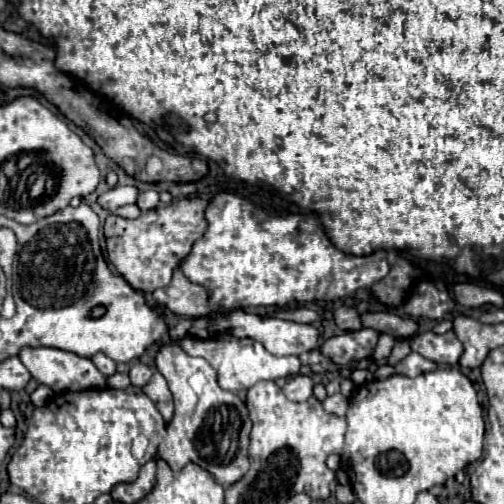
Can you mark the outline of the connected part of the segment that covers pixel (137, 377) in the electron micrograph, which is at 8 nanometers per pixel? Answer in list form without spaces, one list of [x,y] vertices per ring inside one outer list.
[[[133,362],[129,376],[131,376],[131,384],[133,386],[145,386],[149,382],[149,378],[153,376],[153,372],[151,372],[151,368],[147,364]]]

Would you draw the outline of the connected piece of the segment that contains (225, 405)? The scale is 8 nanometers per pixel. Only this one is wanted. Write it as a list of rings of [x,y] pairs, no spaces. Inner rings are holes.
[[[191,320],[177,322],[169,330],[171,342],[163,344],[155,356],[155,366],[165,376],[175,400],[175,414],[173,420],[167,424],[167,434],[159,444],[157,454],[173,470],[181,470],[187,462],[195,462],[201,468],[209,470],[219,484],[223,486],[235,484],[249,470],[247,446],[249,446],[251,420],[247,416],[245,402],[241,402],[237,394],[219,388],[217,372],[211,368],[211,364],[203,358],[189,356],[177,344],[177,340],[183,338],[189,328]],[[197,402],[199,410],[195,410]]]

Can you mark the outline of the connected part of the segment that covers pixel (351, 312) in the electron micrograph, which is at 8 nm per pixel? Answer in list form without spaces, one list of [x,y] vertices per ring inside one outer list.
[[[339,306],[335,310],[335,324],[341,328],[341,330],[359,330],[363,324],[361,324],[361,316],[357,312],[355,306]]]

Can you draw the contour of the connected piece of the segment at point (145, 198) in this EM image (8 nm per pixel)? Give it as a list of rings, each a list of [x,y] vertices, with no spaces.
[[[147,190],[147,192],[141,192],[139,200],[137,200],[137,206],[147,212],[151,208],[155,208],[159,204],[159,192],[157,190]]]

